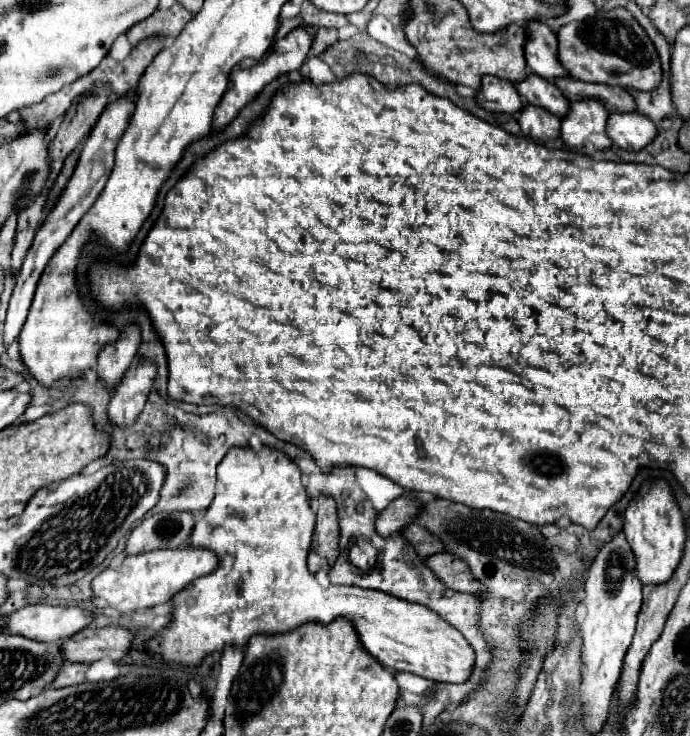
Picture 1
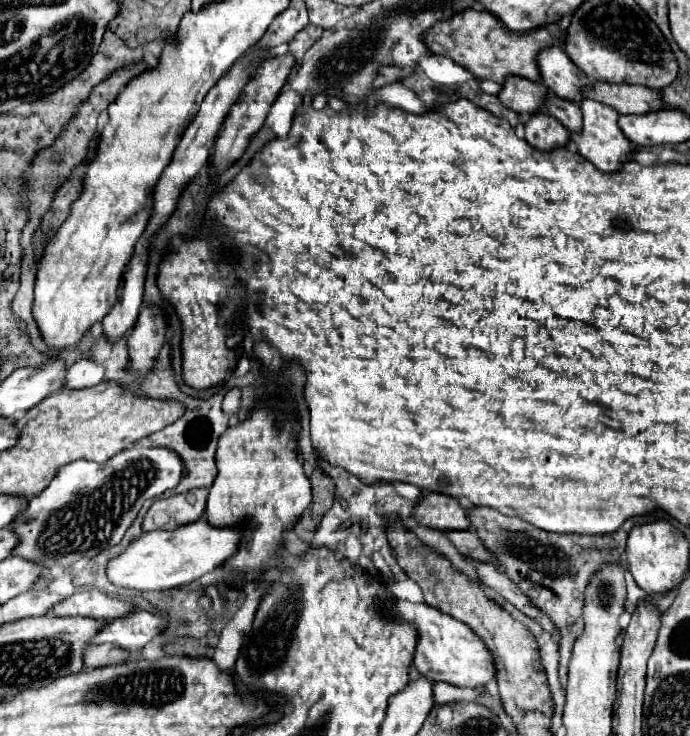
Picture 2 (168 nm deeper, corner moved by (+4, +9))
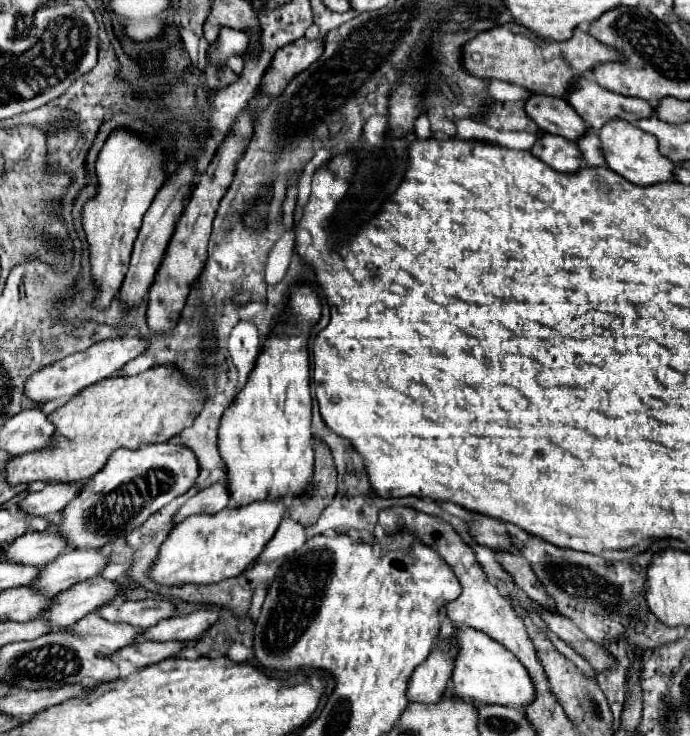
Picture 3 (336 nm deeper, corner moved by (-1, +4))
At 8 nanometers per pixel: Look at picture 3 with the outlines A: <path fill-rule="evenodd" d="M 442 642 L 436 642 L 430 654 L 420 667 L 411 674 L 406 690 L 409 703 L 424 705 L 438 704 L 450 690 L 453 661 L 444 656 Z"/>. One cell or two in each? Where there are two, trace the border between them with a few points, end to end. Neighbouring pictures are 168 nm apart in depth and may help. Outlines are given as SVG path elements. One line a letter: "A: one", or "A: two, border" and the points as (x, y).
A: one

